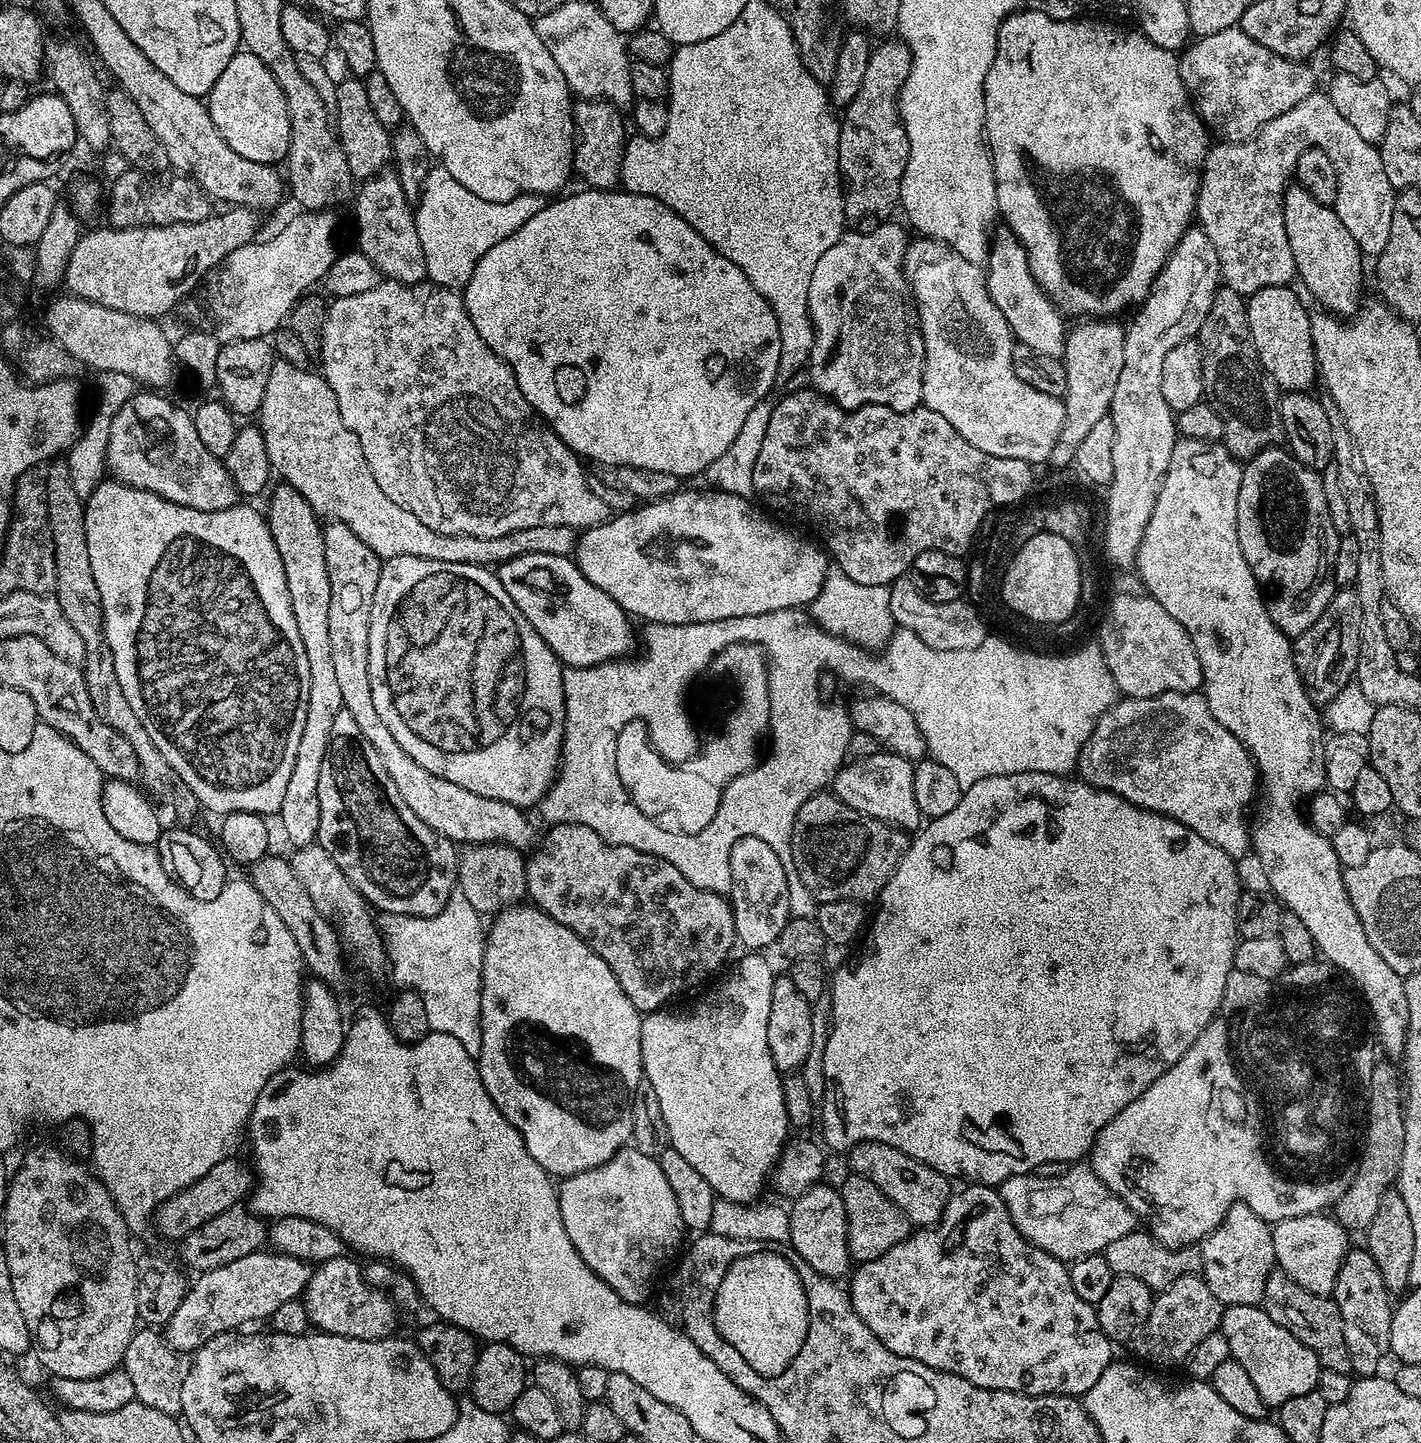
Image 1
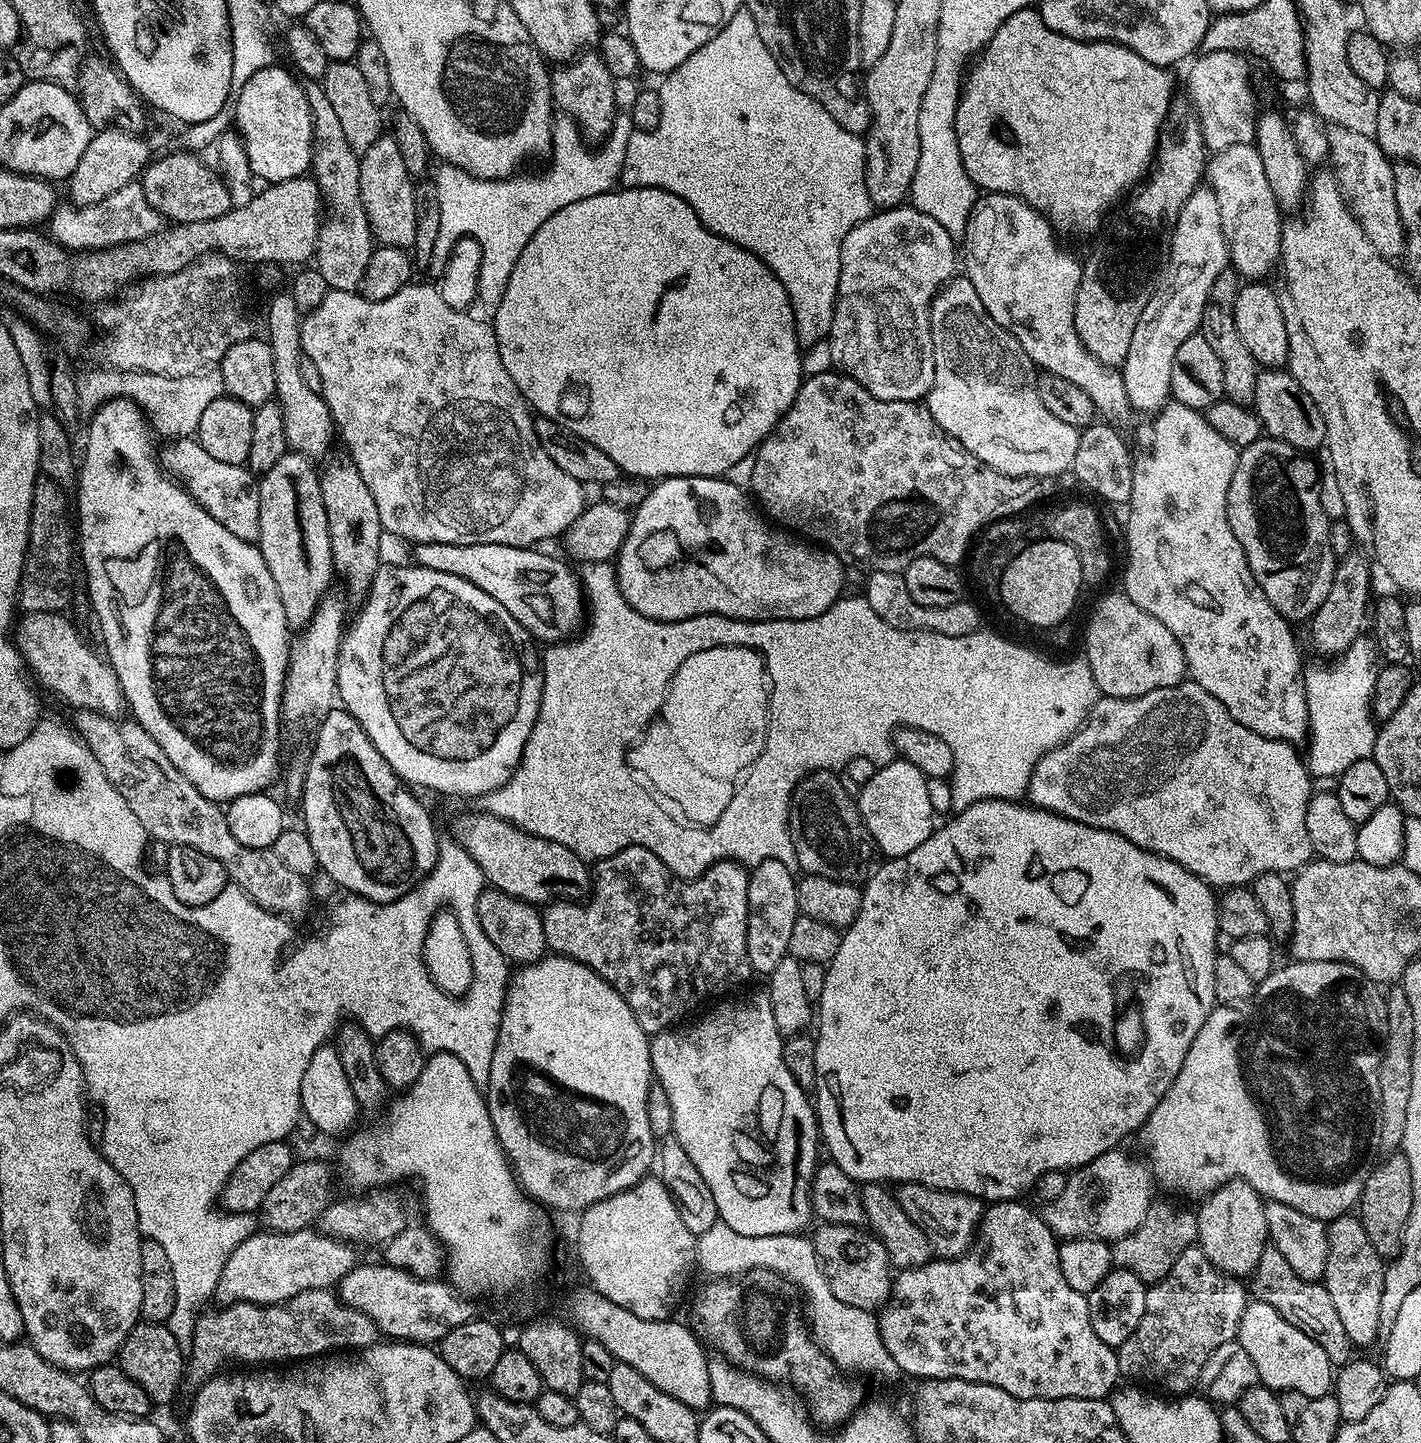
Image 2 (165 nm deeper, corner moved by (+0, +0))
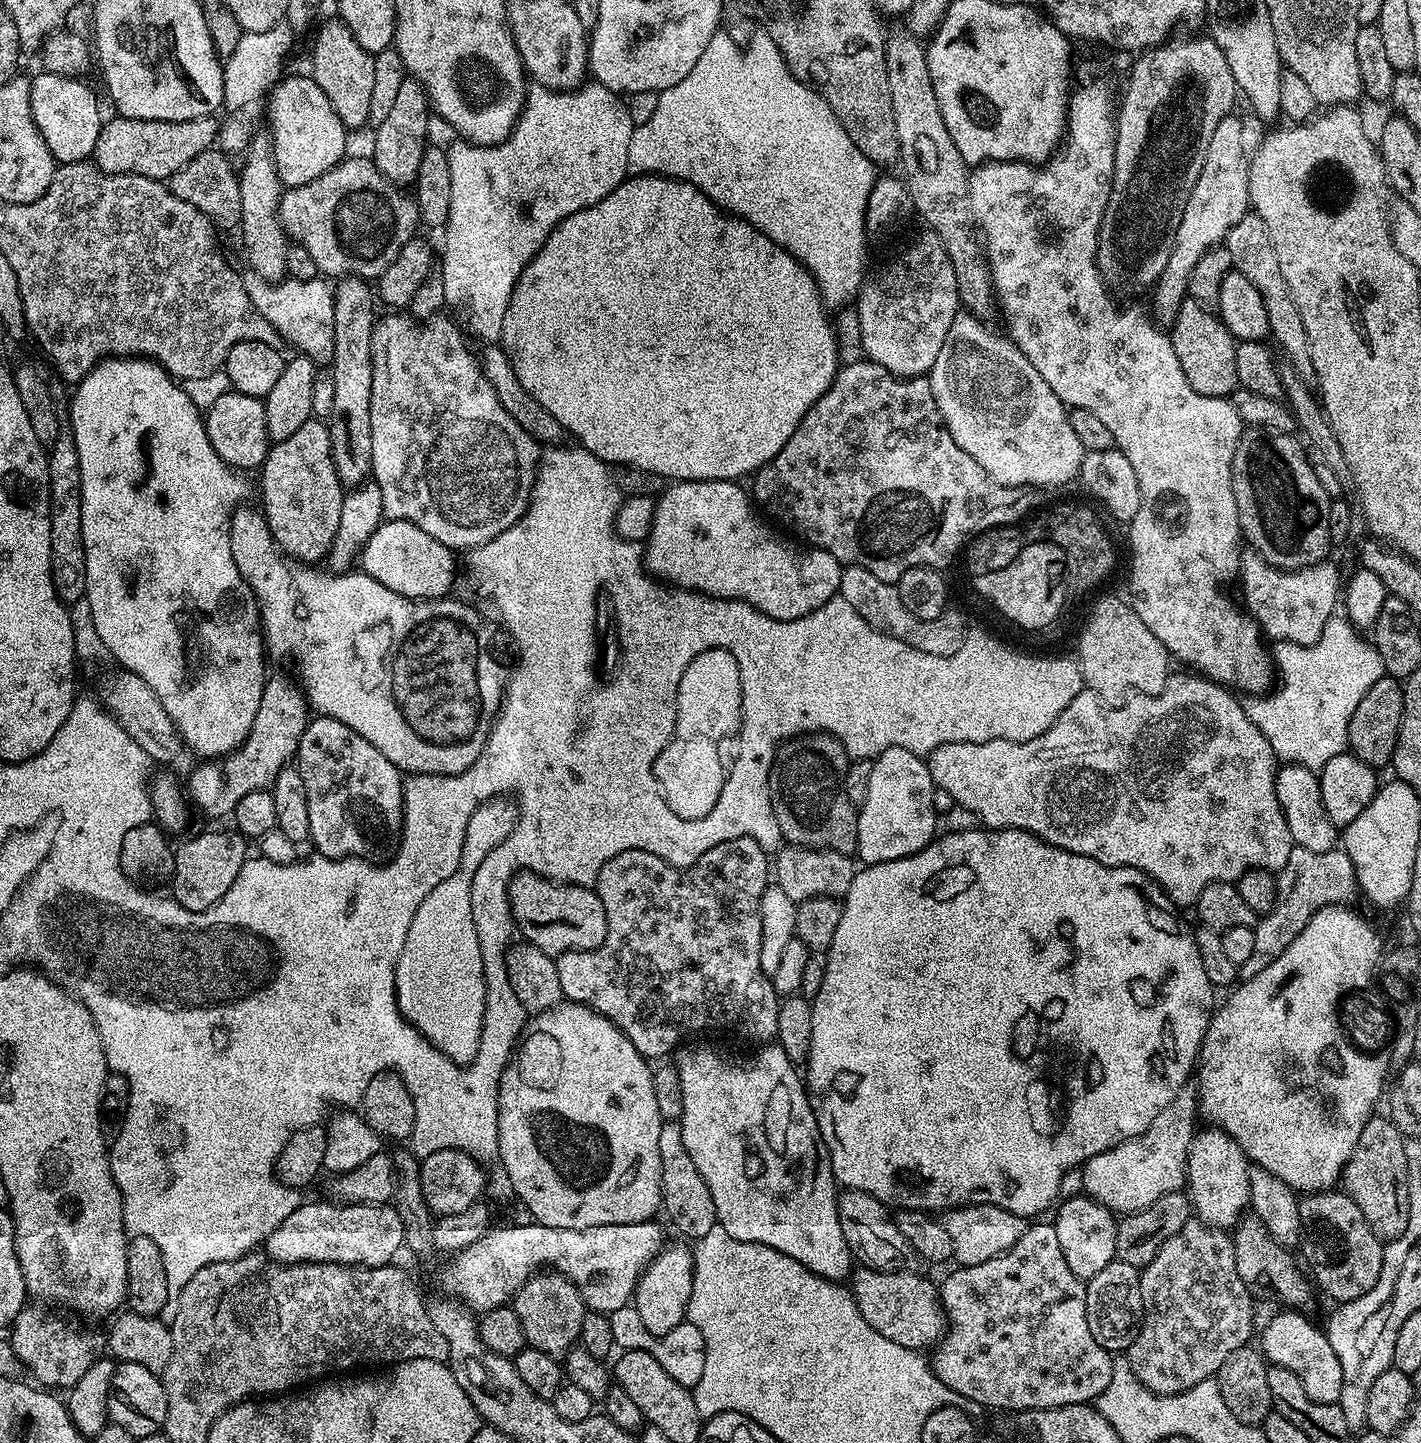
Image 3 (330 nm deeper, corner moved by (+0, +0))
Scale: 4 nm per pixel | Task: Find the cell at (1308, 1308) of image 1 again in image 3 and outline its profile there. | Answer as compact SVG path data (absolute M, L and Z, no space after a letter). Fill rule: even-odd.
M1254 1214L1241 1216L1234 1231L1231 1233L1234 1246L1234 1262L1238 1266L1238 1278L1246 1286L1253 1298L1260 1296L1264 1300L1277 1300L1280 1306L1291 1306L1300 1310L1312 1300L1312 1288L1309 1277L1300 1273L1293 1253L1283 1248L1276 1239L1262 1226L1262 1222ZM1309 1284L1309 1285L1308 1285ZM1312 1287L1312 1288L1311 1288Z

